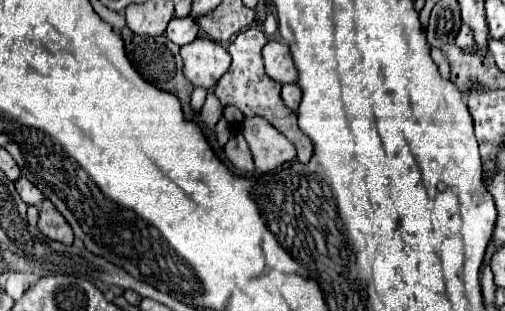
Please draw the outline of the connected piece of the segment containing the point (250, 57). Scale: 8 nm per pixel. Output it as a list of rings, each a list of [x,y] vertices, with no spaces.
[[[255,26],[243,28],[243,30],[235,36],[235,40],[229,44],[229,50],[227,50],[227,52],[231,54],[233,62],[231,62],[227,74],[217,82],[215,96],[221,100],[223,106],[233,104],[233,106],[237,106],[245,116],[263,116],[263,118],[267,118],[283,136],[287,136],[287,138],[293,142],[293,146],[297,148],[297,160],[299,160],[299,162],[307,162],[307,160],[311,158],[311,154],[313,154],[313,144],[311,144],[311,140],[299,130],[299,126],[297,126],[297,114],[291,112],[291,110],[283,104],[283,100],[281,100],[281,96],[279,96],[281,84],[275,82],[275,80],[271,80],[271,78],[265,74],[265,70],[263,70],[261,50],[263,50],[265,44],[267,44],[265,32],[261,32],[261,30],[255,28]]]

